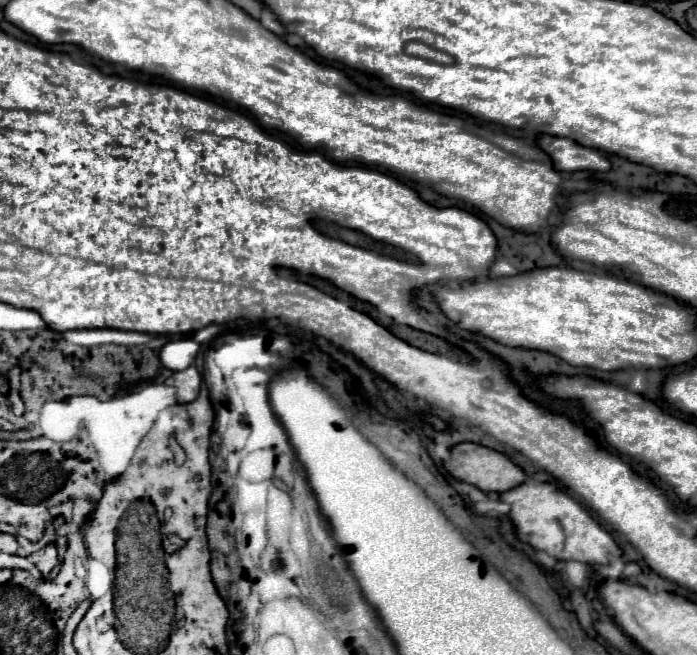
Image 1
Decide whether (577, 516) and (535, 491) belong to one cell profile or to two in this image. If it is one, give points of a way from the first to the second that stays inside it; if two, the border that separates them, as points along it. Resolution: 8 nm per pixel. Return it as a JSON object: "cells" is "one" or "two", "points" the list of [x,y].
{"cells":"one","points":[[555,507]]}

